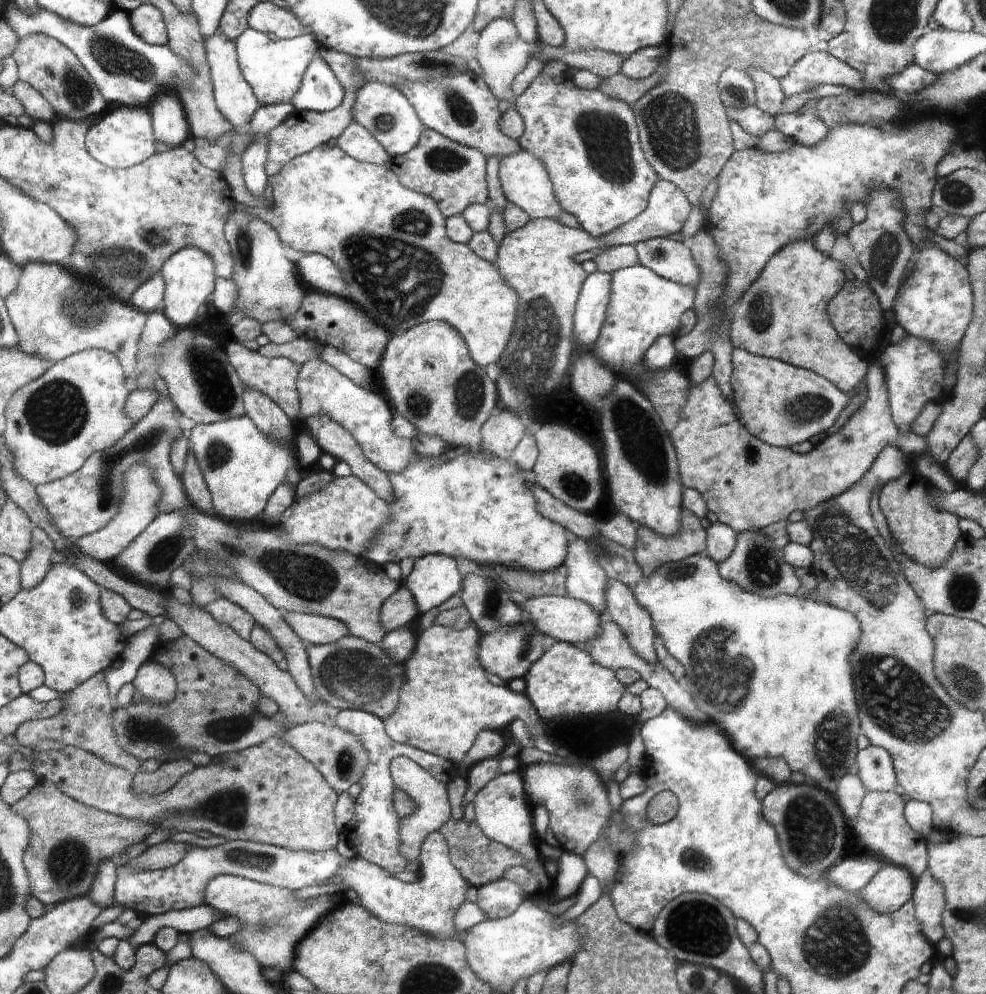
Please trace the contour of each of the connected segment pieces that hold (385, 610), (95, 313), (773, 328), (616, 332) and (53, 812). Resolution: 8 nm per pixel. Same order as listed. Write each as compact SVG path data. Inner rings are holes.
M400 586L381 608L381 623L388 631L406 626L420 616L412 592Z
M32 261L24 267L19 290L7 298L7 305L13 323L20 333L20 345L26 352L43 356L56 364L84 349L102 349L118 357L127 376L134 372L138 340L140 340L140 332L143 332L144 322L146 322L144 311L136 310L130 301L125 303L117 299L108 287L94 277L84 274L78 276L69 271L67 265Z
M810 239L788 243L768 262L746 294L732 306L728 330L733 348L814 371L831 380L845 393L852 393L865 380L870 364L843 341L827 311L831 300L843 289L850 275L846 265L820 252Z
M640 263L621 268L610 274L612 275L611 296L607 306L606 318L591 352L601 363L612 368L618 379L630 376L631 370L642 362L646 352L656 343L656 340L664 335L670 335L676 339L682 314L695 308L696 288L665 279Z
M48 779L41 780L39 786L30 795L12 808L31 824L33 837L25 863L31 876L33 896L42 900L49 908L90 894L96 874L104 862L111 859L114 854L128 852L128 848L143 842L148 833L156 830L155 825L149 821L129 819L83 805L80 801L69 797L54 781Z

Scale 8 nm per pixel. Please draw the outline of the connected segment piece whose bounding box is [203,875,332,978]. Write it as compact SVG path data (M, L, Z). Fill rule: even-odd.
M218 875L210 879L205 886L203 904L216 908L226 914L226 916L234 916L244 922L245 927L240 934L234 936L234 942L244 944L248 950L252 950L252 954L256 956L257 963L260 968L268 968L272 970L272 976L278 978L280 974L284 974L286 970L290 970L292 966L292 958L294 958L294 948L298 940L304 940L318 924L318 916L328 916L330 908L332 908L332 898L330 896L316 896L306 899L304 901L297 901L294 899L295 890L287 889L286 887L279 887L278 885L271 885L253 881L244 877L234 875ZM266 923L268 926L263 930L258 928L258 924Z

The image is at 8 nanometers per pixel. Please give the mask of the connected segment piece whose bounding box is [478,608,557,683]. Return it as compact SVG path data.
M521 610L521 621L515 625L500 625L491 631L480 632L480 644L478 644L479 662L488 672L496 674L509 682L514 678L526 678L527 672L547 650L557 641L554 637L545 635L537 624L529 617L528 612Z

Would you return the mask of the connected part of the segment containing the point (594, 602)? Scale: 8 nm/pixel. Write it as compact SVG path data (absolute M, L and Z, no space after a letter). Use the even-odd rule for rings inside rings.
M568 532L566 556L568 596L591 604L596 610L606 612L605 582L607 572L598 564L590 545L582 538Z

